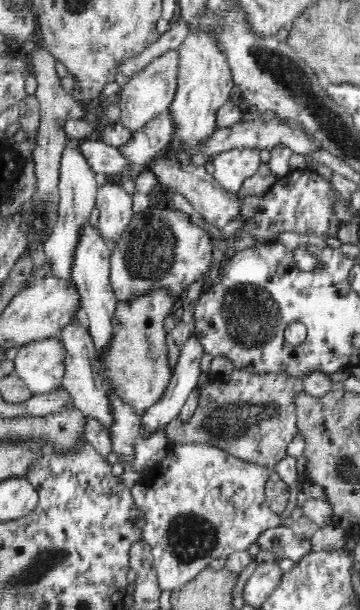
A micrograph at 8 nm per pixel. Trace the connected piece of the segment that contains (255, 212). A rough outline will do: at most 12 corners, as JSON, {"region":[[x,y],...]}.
{"region":[[310,168],[244,200],[235,250],[277,234],[336,235],[331,186]]}

